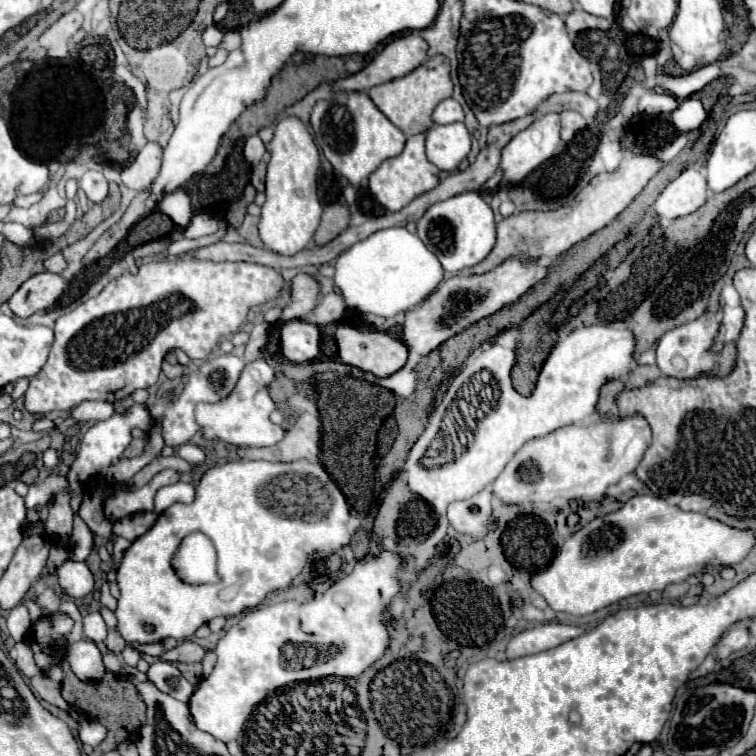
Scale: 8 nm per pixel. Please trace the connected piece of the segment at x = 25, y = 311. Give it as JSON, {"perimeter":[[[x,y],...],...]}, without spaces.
{"perimeter":[[[41,272],[31,276],[21,288],[9,298],[9,308],[19,318],[29,318],[35,312],[49,310],[65,292],[67,282],[53,272]]]}

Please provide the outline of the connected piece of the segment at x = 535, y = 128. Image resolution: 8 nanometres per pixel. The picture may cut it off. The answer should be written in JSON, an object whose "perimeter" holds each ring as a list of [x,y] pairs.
{"perimeter":[[[549,112],[515,134],[501,156],[501,168],[505,172],[503,184],[519,184],[529,172],[549,160],[561,144],[559,128],[559,114]]]}

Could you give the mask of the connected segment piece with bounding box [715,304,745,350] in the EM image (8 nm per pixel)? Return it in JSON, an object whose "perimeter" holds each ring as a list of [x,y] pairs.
{"perimeter":[[[741,304],[735,306],[735,308],[725,306],[723,308],[721,330],[719,330],[719,336],[715,338],[715,350],[721,350],[723,344],[727,344],[731,340],[737,340],[741,328],[743,328],[743,322],[745,322],[745,310],[743,310]]]}

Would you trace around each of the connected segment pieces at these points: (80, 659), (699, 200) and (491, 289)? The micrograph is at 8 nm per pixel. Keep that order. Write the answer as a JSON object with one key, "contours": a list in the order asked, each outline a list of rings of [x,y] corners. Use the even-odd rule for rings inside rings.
{"contours":[[[[79,640],[73,646],[67,648],[65,656],[69,658],[71,670],[75,672],[77,678],[89,682],[89,680],[101,680],[105,674],[103,662],[101,662],[101,652],[91,640]]],[[[697,166],[685,168],[653,204],[653,210],[663,220],[687,216],[707,202],[707,180]]],[[[509,258],[497,268],[493,268],[487,274],[457,274],[449,280],[443,280],[431,296],[427,296],[415,310],[409,310],[403,322],[403,334],[401,340],[409,346],[411,352],[425,356],[431,350],[435,350],[439,344],[443,344],[447,338],[463,332],[467,326],[475,324],[477,320],[501,310],[507,304],[513,304],[519,300],[531,286],[541,282],[547,274],[545,266],[539,266],[537,262],[523,264],[519,258]]]]}

